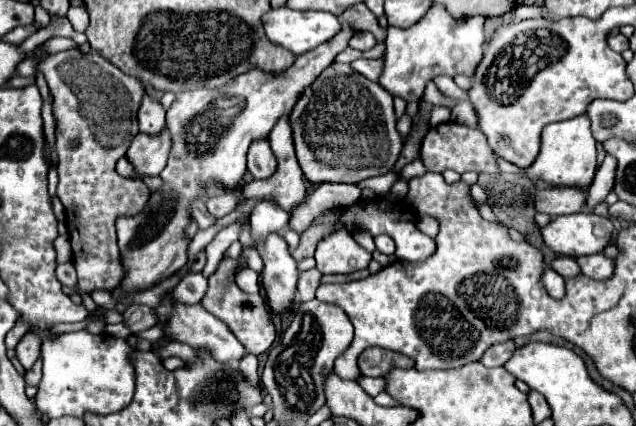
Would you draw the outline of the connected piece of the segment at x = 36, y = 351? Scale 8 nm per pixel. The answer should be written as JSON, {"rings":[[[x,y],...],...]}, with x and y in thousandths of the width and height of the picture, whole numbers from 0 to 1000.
{"rings":[[[41,782],[25,810],[25,838],[35,862],[44,871],[63,838],[63,791],[57,782]]]}

